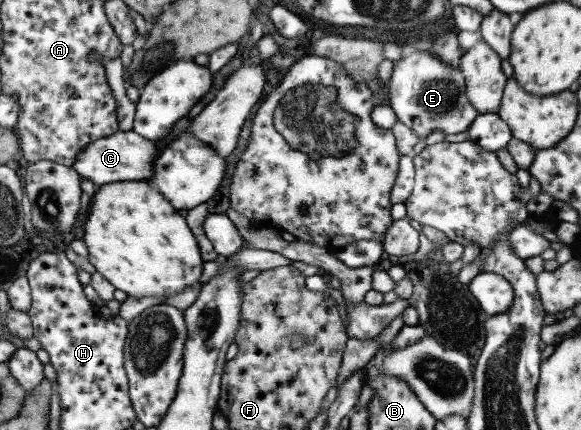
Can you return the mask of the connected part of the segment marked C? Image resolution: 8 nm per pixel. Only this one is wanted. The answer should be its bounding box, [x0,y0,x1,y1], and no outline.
[71,130,160,185]

